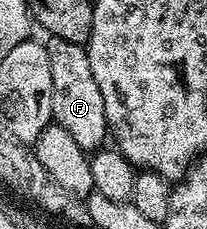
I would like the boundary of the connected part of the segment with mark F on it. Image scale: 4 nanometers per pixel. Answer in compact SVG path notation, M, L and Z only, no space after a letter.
M57 39L46 45L48 64L52 67L52 111L53 124L64 127L87 151L97 151L107 144L108 130L104 115L104 99L100 96L100 86L92 76L92 63L88 63L85 48L76 43Z

